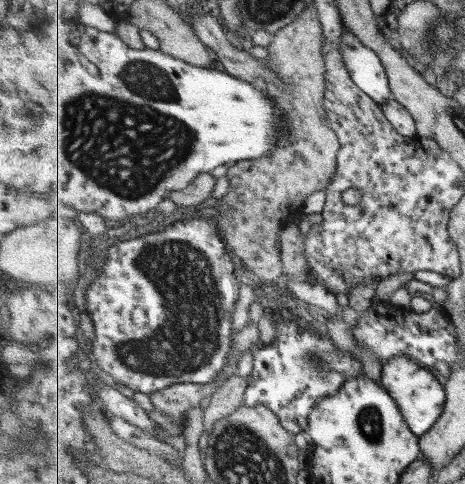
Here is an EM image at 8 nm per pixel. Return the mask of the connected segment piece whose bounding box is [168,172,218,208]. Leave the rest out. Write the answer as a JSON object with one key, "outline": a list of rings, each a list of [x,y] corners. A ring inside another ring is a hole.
{"outline":[[[211,172],[203,173],[187,188],[172,192],[168,198],[177,206],[199,208],[212,201],[211,196],[213,196],[217,181],[217,177],[213,176]]]}

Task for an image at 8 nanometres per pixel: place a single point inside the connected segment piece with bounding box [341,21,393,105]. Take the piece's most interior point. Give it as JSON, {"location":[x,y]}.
{"location":[366,68]}

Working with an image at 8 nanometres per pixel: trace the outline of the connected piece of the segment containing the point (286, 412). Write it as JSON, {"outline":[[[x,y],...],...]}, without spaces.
{"outline":[[[294,320],[277,322],[277,336],[273,343],[257,344],[250,350],[253,356],[253,370],[248,376],[244,404],[250,407],[265,405],[273,409],[283,427],[293,435],[307,431],[310,412],[319,400],[337,393],[345,381],[363,374],[361,362],[355,359],[357,357],[336,348],[329,335],[322,336],[315,328],[307,330],[310,326],[312,322],[305,326],[302,324],[300,327],[297,327]]]}

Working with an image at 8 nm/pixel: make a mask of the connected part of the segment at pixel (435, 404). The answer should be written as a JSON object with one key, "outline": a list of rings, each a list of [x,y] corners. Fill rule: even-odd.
{"outline":[[[403,355],[390,358],[382,365],[381,375],[381,383],[397,401],[411,430],[420,437],[427,434],[446,410],[446,387],[427,368]]]}

